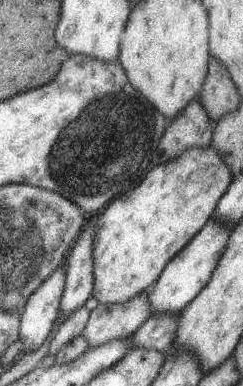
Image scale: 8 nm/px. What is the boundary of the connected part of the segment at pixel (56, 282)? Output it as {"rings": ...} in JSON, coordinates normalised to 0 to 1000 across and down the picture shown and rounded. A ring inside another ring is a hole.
{"rings":[[[267,687],[222,699],[119,764],[82,808],[70,883],[86,912],[136,912],[193,876],[243,806]]]}

